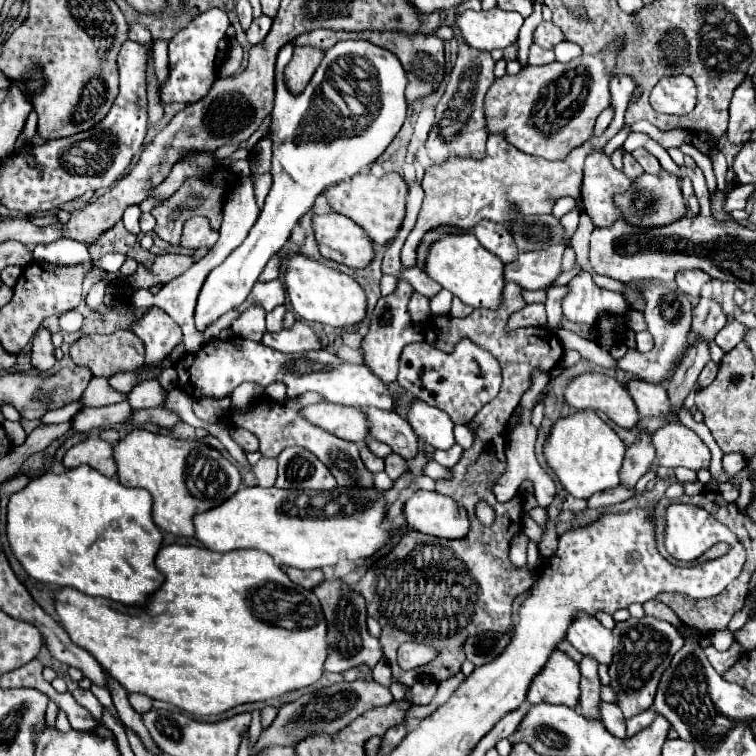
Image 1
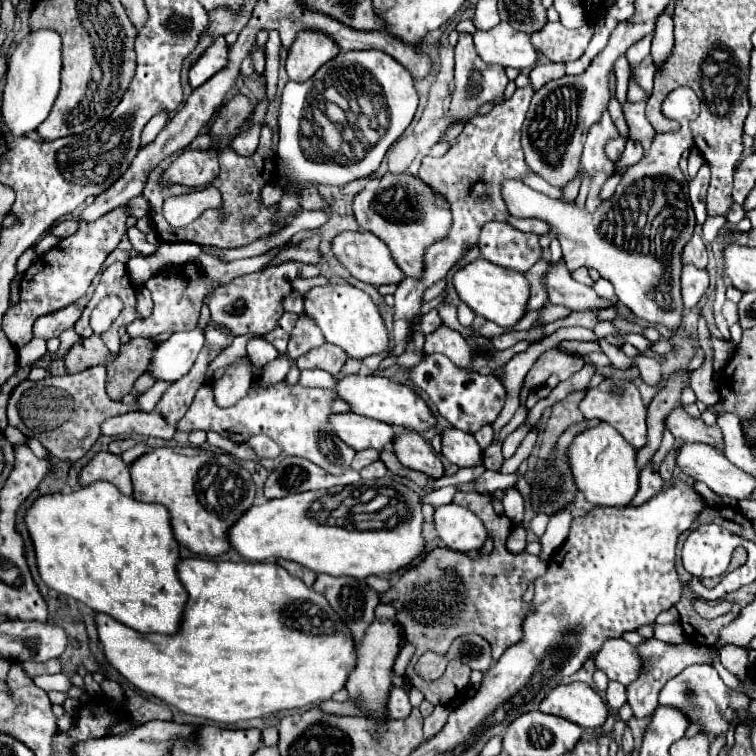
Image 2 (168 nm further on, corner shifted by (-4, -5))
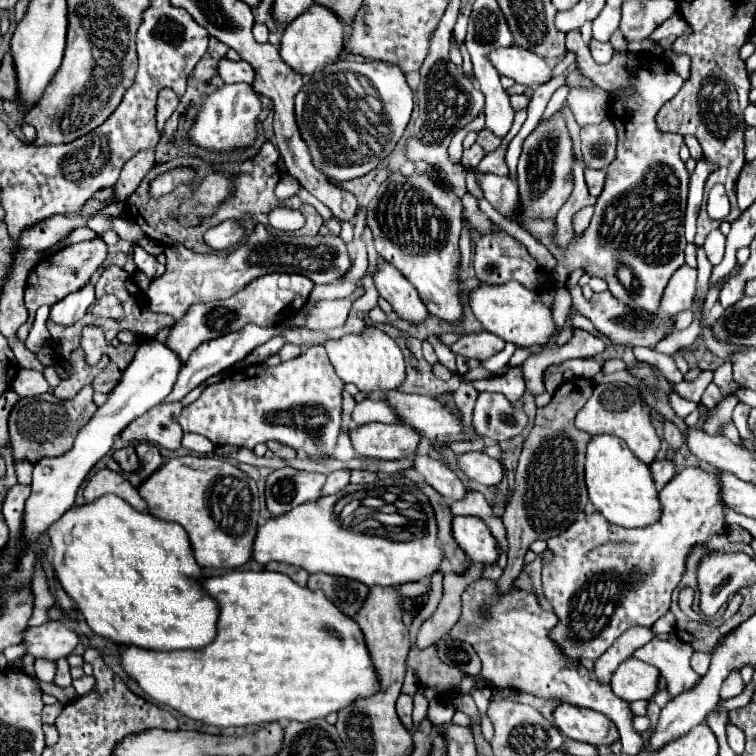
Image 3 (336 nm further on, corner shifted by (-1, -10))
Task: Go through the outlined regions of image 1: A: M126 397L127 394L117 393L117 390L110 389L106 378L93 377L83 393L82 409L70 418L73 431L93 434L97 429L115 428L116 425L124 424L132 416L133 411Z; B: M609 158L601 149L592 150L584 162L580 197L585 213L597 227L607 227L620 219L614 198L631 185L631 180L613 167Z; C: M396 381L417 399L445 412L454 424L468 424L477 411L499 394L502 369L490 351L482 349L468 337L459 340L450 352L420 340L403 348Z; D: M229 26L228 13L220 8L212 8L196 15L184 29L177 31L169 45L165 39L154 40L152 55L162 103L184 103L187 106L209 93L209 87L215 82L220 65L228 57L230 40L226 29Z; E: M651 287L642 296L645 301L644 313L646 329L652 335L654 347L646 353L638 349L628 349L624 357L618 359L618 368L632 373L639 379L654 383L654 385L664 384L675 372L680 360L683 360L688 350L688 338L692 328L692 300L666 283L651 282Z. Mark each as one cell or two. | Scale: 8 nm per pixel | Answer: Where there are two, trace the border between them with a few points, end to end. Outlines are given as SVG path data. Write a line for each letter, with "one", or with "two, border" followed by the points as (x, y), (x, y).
A: two, border (125, 400), (103, 405), (82, 408)
B: one
C: one
D: two, border (168, 45), (167, 76), (160, 87)
E: one

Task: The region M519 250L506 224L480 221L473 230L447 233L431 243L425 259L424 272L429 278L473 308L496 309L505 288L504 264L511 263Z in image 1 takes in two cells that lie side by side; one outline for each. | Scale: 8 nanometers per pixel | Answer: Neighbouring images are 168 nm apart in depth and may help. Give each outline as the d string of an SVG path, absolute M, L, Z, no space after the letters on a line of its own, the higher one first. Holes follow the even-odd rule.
M483 220L473 227L472 233L487 251L497 255L504 264L511 263L519 256L520 252L515 246L513 235L507 230L506 224Z
M472 230L443 235L431 243L426 257L424 265L426 275L463 303L473 308L487 309L496 309L500 305L506 285L504 263L479 243Z

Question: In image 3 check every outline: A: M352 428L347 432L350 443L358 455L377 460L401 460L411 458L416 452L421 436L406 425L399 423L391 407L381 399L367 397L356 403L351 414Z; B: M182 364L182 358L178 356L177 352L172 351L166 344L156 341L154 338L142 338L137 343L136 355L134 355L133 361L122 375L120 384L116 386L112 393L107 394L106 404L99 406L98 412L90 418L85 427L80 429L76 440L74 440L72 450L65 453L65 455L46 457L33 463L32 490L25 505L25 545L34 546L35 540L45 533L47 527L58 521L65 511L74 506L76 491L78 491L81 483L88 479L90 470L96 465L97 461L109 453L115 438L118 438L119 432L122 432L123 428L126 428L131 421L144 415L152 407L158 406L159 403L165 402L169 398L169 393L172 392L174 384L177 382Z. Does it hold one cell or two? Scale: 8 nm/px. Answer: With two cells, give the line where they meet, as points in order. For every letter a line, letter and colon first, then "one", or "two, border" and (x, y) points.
A: two, border (398, 423), (370, 421), (352, 427)
B: one

